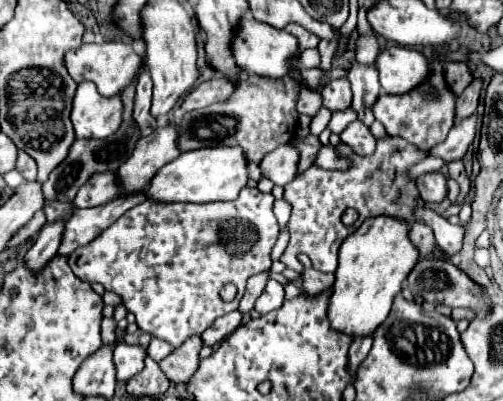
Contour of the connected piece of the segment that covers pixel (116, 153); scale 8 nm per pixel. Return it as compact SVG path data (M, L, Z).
M130 85L124 93L122 93L122 101L124 101L124 123L118 129L118 133L110 135L108 139L76 139L68 157L50 173L48 181L44 183L44 197L48 201L62 201L62 203L72 203L78 189L90 179L90 175L98 173L98 171L116 171L134 151L134 145L138 143L138 129L134 125L132 119L132 103L134 103L134 85Z

